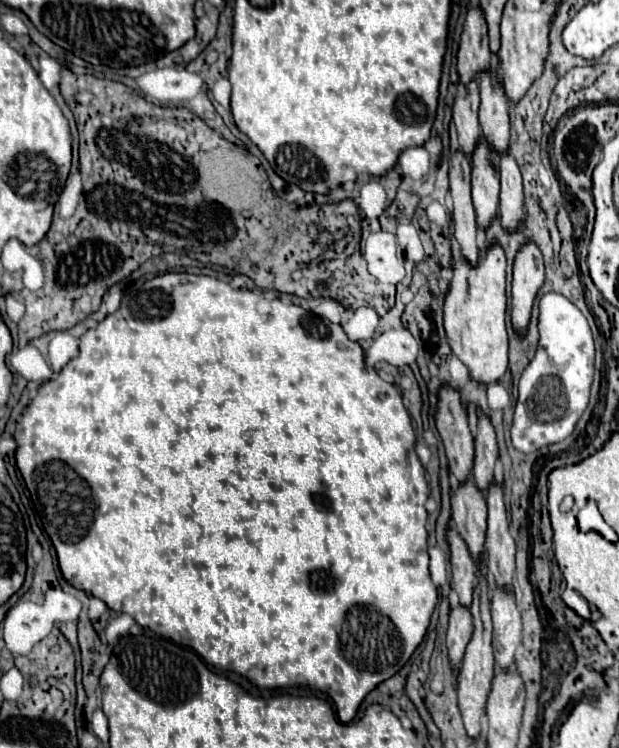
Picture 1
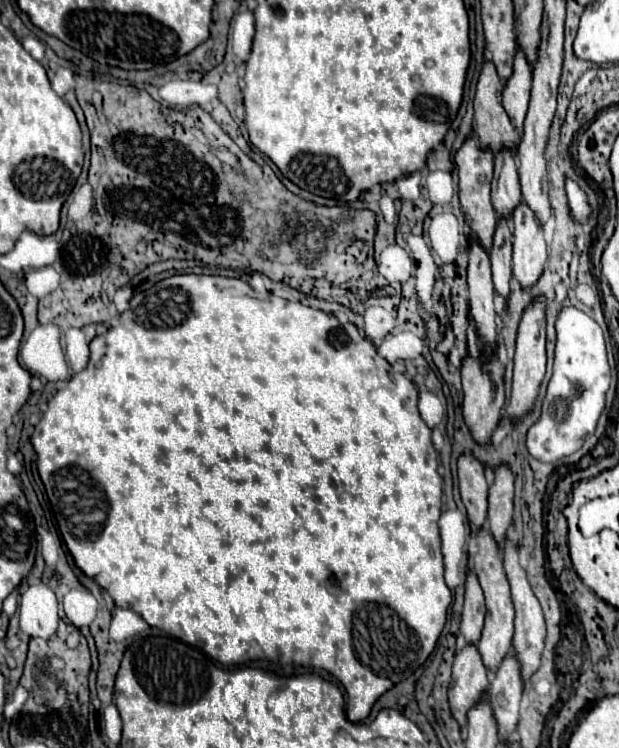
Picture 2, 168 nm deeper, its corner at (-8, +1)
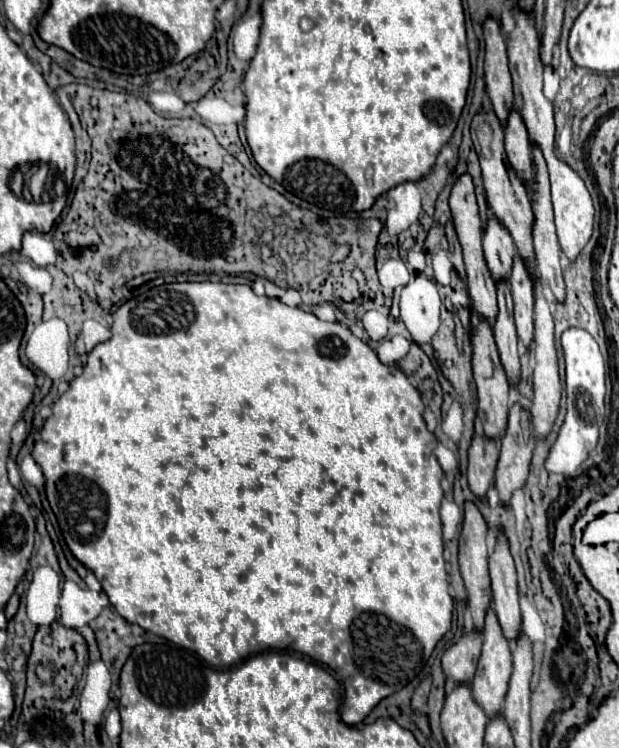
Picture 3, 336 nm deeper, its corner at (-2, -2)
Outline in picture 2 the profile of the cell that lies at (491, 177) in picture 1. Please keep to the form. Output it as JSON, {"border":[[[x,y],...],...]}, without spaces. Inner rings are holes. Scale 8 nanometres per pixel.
{"border":[[[508,222],[506,226],[496,226],[490,264],[492,264],[494,288],[504,298],[506,306],[510,296],[510,278],[512,278],[512,228]]]}

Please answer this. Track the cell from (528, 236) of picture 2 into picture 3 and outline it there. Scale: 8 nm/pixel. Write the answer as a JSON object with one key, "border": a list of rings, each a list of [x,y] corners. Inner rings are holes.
{"border":[[[516,255],[512,263],[510,287],[514,299],[516,329],[522,339],[522,345],[530,347],[534,335],[534,285],[532,277],[528,277],[528,269],[524,269],[524,261],[520,261],[520,255]]]}

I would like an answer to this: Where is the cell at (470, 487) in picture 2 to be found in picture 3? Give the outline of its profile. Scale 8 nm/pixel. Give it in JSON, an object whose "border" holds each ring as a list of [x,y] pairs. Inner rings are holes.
{"border":[[[466,501],[464,503],[464,527],[462,527],[462,535],[460,535],[460,571],[466,583],[466,591],[468,591],[468,601],[470,601],[470,609],[472,609],[472,619],[474,625],[478,629],[484,627],[484,613],[490,607],[492,601],[492,591],[490,591],[490,577],[488,577],[488,545],[486,545],[486,521],[480,513],[480,509],[472,503]]]}

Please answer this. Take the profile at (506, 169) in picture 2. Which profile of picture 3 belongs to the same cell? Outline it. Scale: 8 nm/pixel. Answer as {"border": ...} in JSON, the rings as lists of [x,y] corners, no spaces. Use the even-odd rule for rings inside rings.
{"border":[[[488,217],[486,229],[484,229],[484,257],[488,263],[488,269],[492,273],[492,279],[508,279],[512,257],[516,255],[516,247],[512,245],[512,237],[508,237],[508,229],[496,221],[496,217]]]}

